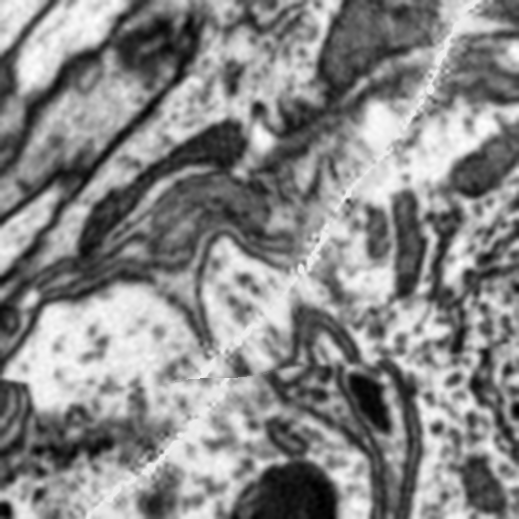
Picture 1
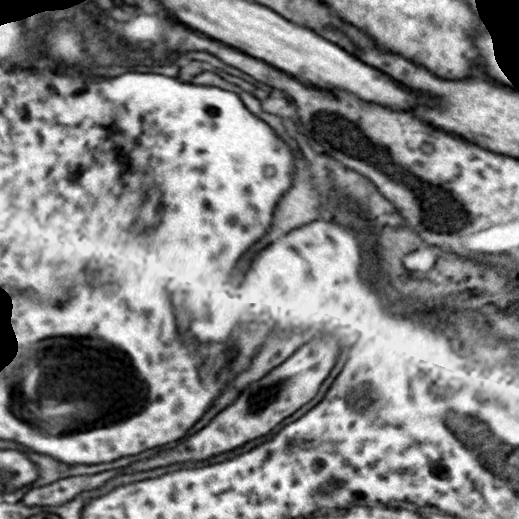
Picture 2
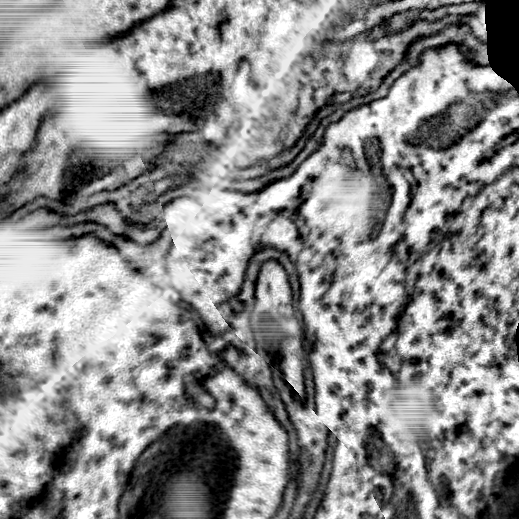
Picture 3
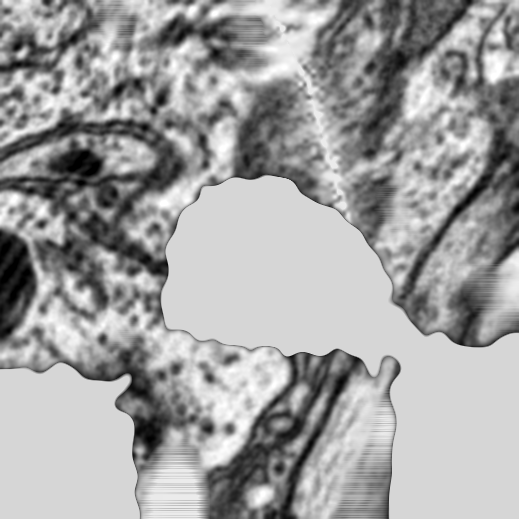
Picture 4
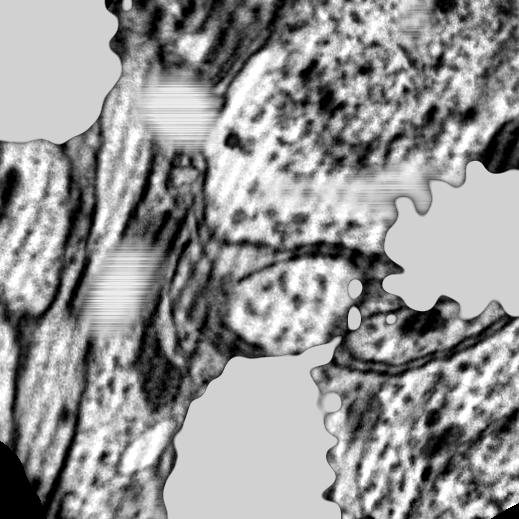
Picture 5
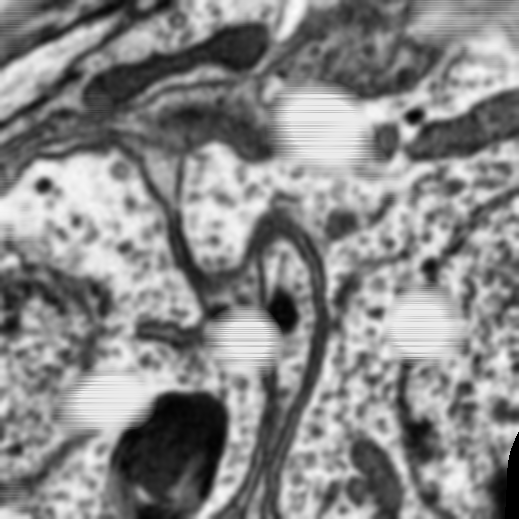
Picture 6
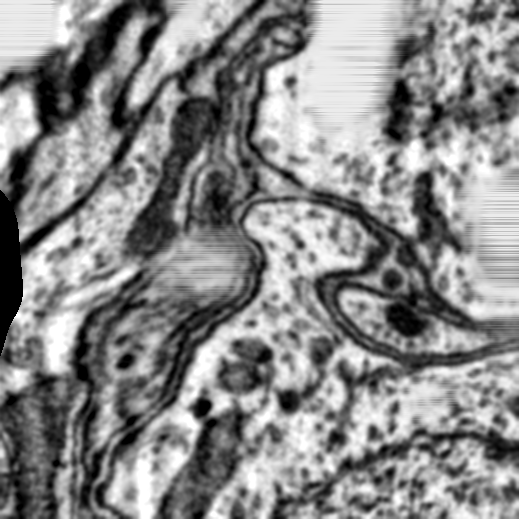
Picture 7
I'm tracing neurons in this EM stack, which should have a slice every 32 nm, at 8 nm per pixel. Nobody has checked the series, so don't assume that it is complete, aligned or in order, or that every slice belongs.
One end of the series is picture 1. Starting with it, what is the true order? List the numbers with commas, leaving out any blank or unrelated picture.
1, 3, 4, 7, 6, 2, 5

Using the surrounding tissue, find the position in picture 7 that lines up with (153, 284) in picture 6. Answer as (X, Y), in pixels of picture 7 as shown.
(377, 185)

